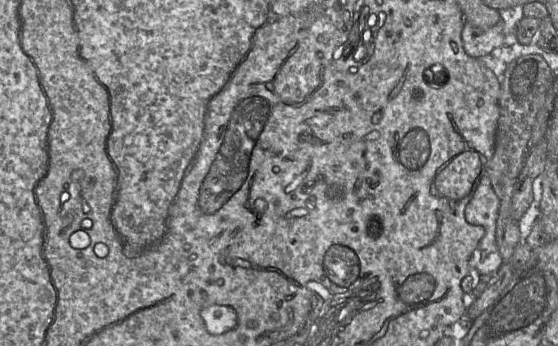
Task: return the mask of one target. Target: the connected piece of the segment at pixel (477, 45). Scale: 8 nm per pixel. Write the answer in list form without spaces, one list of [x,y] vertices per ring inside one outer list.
[[[502,18],[496,25],[484,31],[465,22],[462,30],[464,49],[470,56],[480,58],[491,53],[495,48],[512,45],[518,41],[517,37],[506,36],[505,26],[506,22]]]

